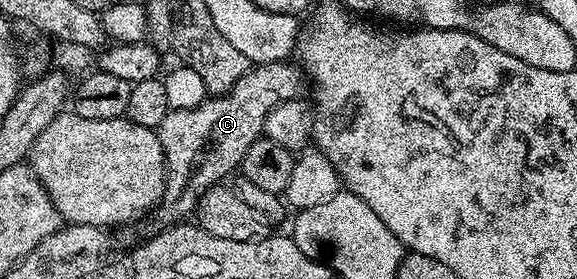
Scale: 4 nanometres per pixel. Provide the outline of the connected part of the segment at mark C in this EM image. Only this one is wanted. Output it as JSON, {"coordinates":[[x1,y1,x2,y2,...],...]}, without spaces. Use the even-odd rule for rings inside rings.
{"coordinates":[[295,63,258,64,249,67,231,92,212,96,197,108,168,111,158,132,164,138,172,136,172,145,169,143,166,148,166,172,173,180,170,182,174,189,172,196,180,198,185,192,189,201,195,202,200,193,219,185,223,176,231,177,239,169,246,150,261,139,266,114,270,114,274,106,297,99,303,88,305,91,306,78]]}

